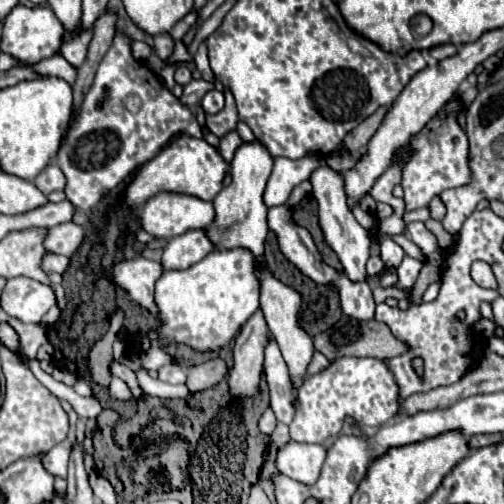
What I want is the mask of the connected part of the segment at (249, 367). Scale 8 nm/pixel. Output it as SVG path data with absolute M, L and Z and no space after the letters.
M257 310L245 322L245 326L239 332L239 336L235 338L235 350L233 350L235 366L233 366L233 372L229 376L231 396L235 396L235 398L247 398L247 396L253 396L253 394L259 392L259 376L261 376L261 370L263 370L263 352L265 352L267 344L269 344L269 328L267 328L263 312Z

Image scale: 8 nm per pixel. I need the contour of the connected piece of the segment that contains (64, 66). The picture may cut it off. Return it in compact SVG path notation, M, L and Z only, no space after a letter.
M53 56L53 58L47 58L47 60L41 60L39 64L33 66L35 72L41 72L43 76L57 76L57 78L63 78L67 80L69 84L75 82L77 78L77 70L73 66L67 64L67 60L63 60L63 56Z

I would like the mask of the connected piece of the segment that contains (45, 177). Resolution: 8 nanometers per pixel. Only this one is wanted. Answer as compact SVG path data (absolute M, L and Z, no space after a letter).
M49 164L35 180L33 184L47 196L55 190L63 190L65 188L65 176L61 172L61 168L57 164Z

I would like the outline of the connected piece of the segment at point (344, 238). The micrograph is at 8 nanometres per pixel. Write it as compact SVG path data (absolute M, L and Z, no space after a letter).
M329 166L317 168L311 176L311 184L313 184L313 196L319 202L319 224L321 230L325 234L327 244L335 250L335 254L339 256L339 262L345 270L345 274L351 280L367 280L367 272L365 272L365 262L369 258L369 246L371 246L371 233L367 232L357 220L355 216L347 210L347 202L345 202L345 192L343 192L343 178L339 172L335 172Z

